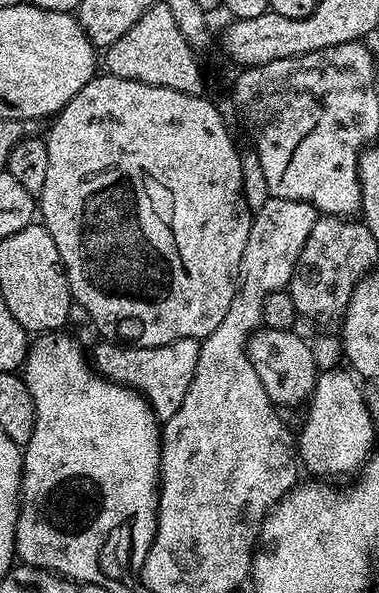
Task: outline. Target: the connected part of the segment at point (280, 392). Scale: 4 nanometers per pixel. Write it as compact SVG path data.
M260 327L247 340L247 358L253 363L269 399L277 407L299 405L308 400L315 391L317 370L310 344L298 337L298 332L289 329Z

